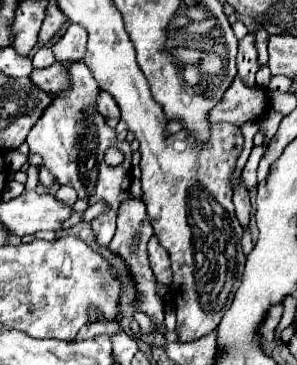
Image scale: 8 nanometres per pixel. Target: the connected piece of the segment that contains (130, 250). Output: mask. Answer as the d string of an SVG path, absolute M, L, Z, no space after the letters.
M135 197L125 199L117 211L117 233L115 233L113 241L109 243L109 249L113 253L121 255L125 259L125 263L131 267L131 273L133 273L133 277L137 281L137 289L139 289L139 309L143 313L147 313L155 323L163 323L163 303L157 297L155 277L153 277L153 271L151 271L149 259L147 259L147 241L151 239L151 235L153 235L153 227L147 219L143 201L135 199Z

